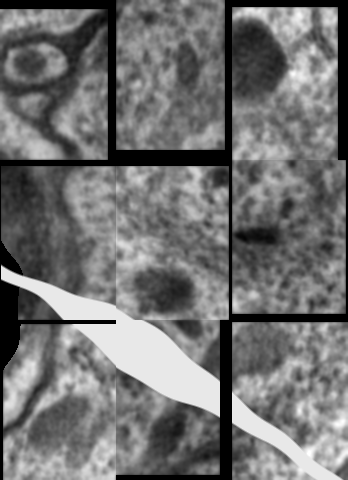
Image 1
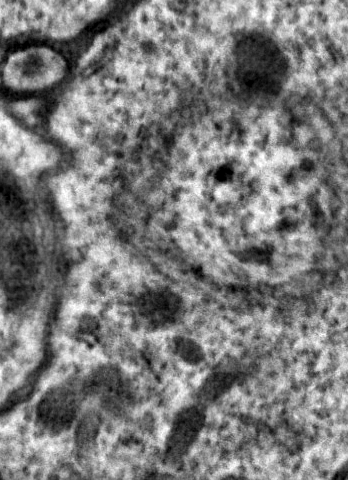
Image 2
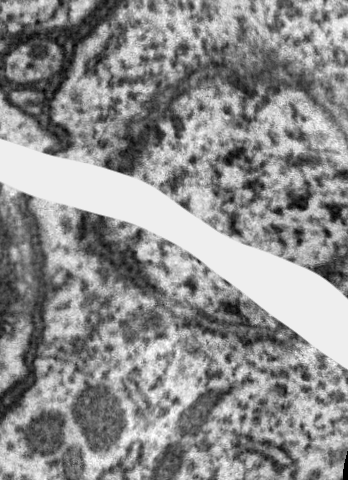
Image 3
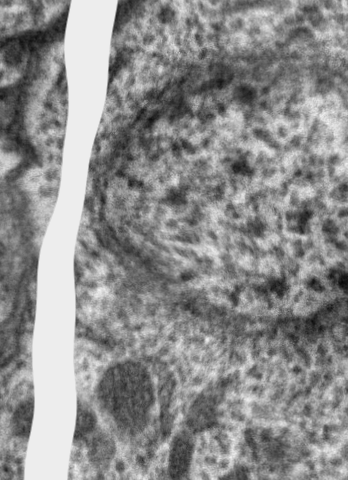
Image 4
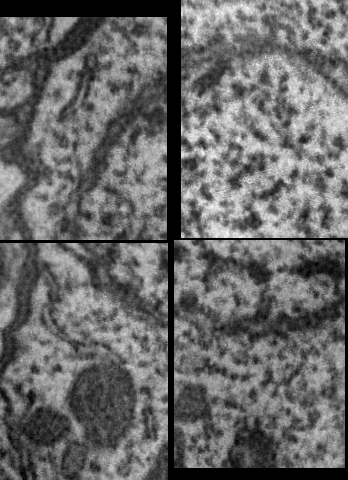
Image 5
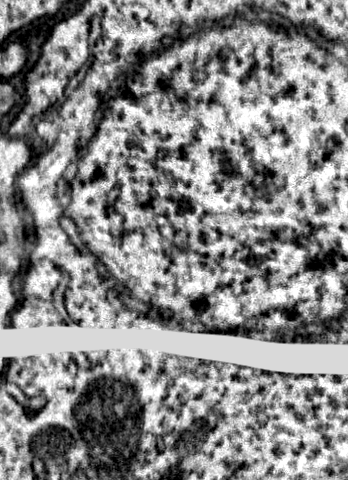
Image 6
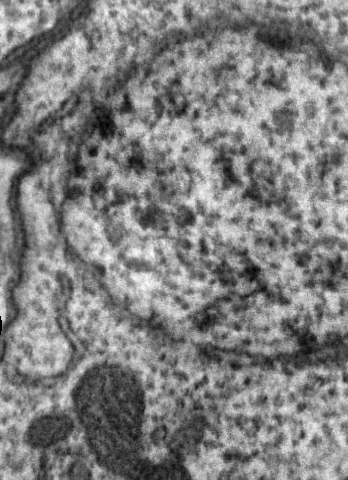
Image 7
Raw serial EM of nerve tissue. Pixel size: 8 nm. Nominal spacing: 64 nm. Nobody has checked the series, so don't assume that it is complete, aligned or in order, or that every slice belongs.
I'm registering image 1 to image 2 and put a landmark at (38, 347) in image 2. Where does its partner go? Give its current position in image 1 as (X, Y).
(34, 363)

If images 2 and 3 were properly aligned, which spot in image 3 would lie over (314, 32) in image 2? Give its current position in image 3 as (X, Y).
(316, 29)

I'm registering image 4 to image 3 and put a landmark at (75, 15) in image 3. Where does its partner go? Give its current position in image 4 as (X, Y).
(49, 22)

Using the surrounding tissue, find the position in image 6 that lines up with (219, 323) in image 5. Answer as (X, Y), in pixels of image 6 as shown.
(223, 321)

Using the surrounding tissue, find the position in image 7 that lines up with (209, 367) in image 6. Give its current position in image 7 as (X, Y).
(209, 356)

